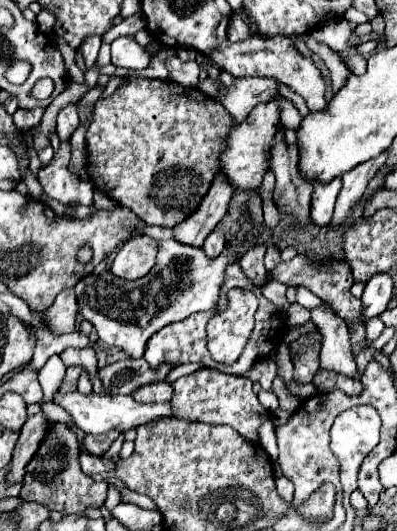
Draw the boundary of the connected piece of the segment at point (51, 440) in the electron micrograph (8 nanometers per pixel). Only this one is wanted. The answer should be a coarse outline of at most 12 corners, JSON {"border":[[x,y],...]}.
{"border":[[55,424],[27,464],[23,500],[61,514],[101,508],[107,482],[79,466],[73,430]]}

